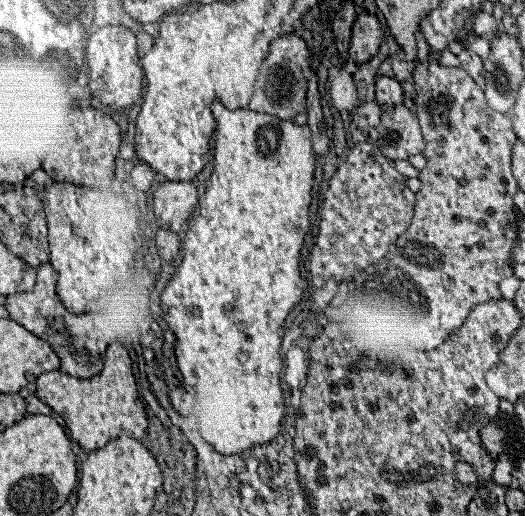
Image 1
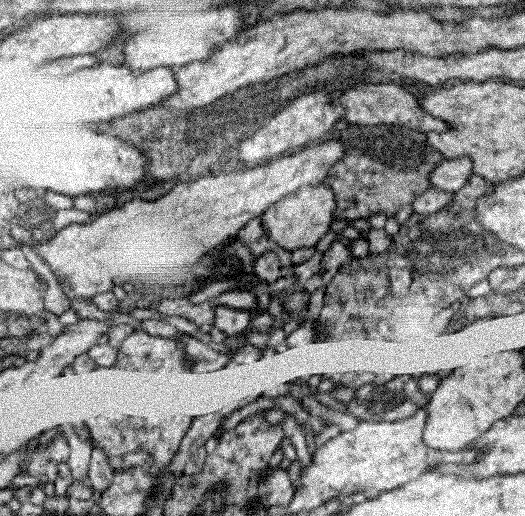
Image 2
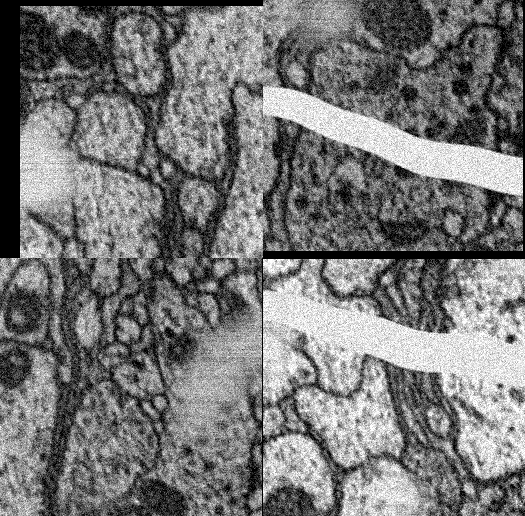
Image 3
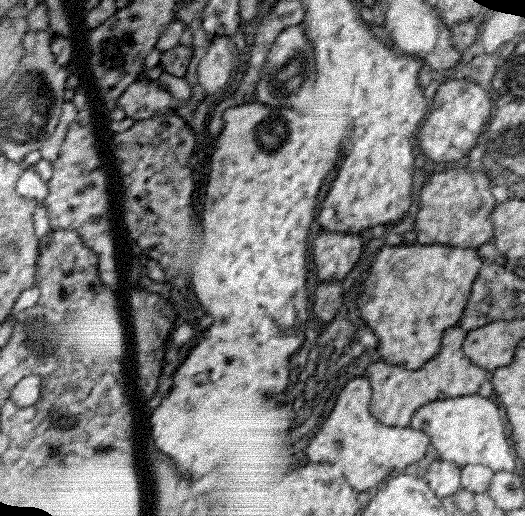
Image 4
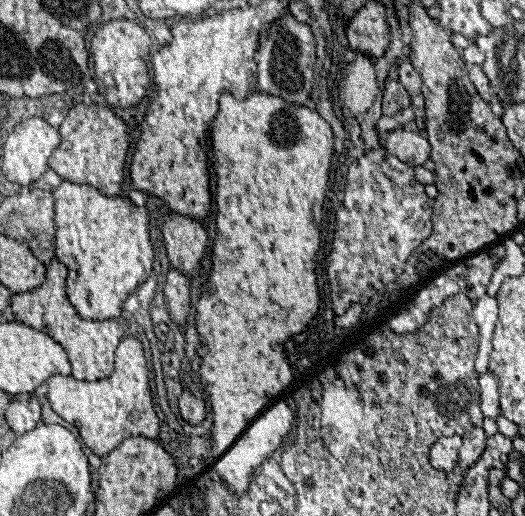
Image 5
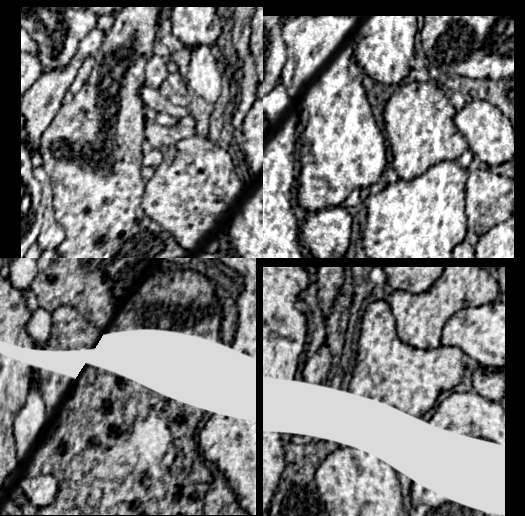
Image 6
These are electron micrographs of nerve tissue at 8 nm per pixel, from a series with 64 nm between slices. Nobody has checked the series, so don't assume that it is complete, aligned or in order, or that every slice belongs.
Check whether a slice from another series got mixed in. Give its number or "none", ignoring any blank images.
2

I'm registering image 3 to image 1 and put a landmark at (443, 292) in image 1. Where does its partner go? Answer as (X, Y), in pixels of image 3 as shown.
(443, 13)

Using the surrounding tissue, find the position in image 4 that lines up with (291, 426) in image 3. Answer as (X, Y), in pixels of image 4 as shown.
(422, 477)

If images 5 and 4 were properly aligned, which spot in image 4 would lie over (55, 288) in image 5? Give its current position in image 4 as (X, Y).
(450, 348)

